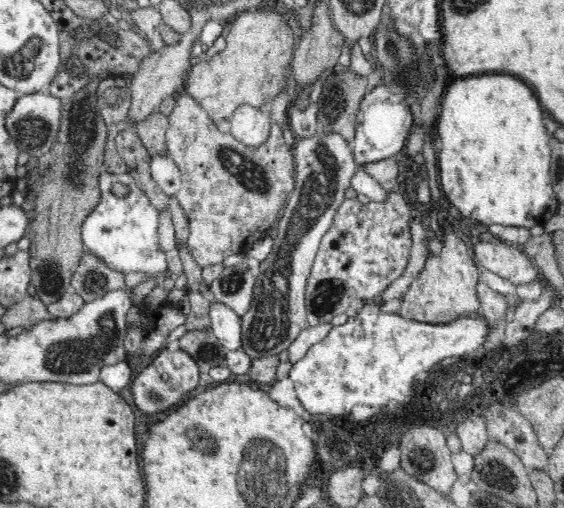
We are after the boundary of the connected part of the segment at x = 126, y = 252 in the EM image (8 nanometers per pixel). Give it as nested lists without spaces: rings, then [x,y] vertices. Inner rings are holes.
[[[128,173],[99,174],[99,201],[90,211],[84,222],[81,236],[85,250],[102,259],[112,271],[144,272],[149,276],[168,273],[164,250],[156,245],[158,231],[158,209],[150,202],[145,193],[138,188]],[[124,184],[128,193],[124,197],[114,194],[114,186]]]

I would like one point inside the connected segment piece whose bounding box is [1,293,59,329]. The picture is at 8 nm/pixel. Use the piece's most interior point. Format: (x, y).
(31, 310)

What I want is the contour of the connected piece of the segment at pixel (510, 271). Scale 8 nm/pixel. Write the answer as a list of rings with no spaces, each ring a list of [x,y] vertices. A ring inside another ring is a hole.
[[[492,238],[492,242],[478,240],[472,250],[478,263],[486,270],[508,279],[514,286],[536,280],[538,272],[534,264],[515,244],[504,244]]]

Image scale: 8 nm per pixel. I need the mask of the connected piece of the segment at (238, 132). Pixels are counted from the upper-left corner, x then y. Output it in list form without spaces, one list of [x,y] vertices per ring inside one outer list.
[[[241,105],[229,121],[232,136],[246,146],[260,146],[270,136],[272,121],[266,109]]]

